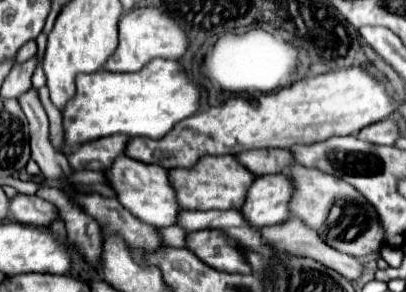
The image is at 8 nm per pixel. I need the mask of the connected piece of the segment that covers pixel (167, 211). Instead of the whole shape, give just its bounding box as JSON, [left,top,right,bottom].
[107,155,183,229]

